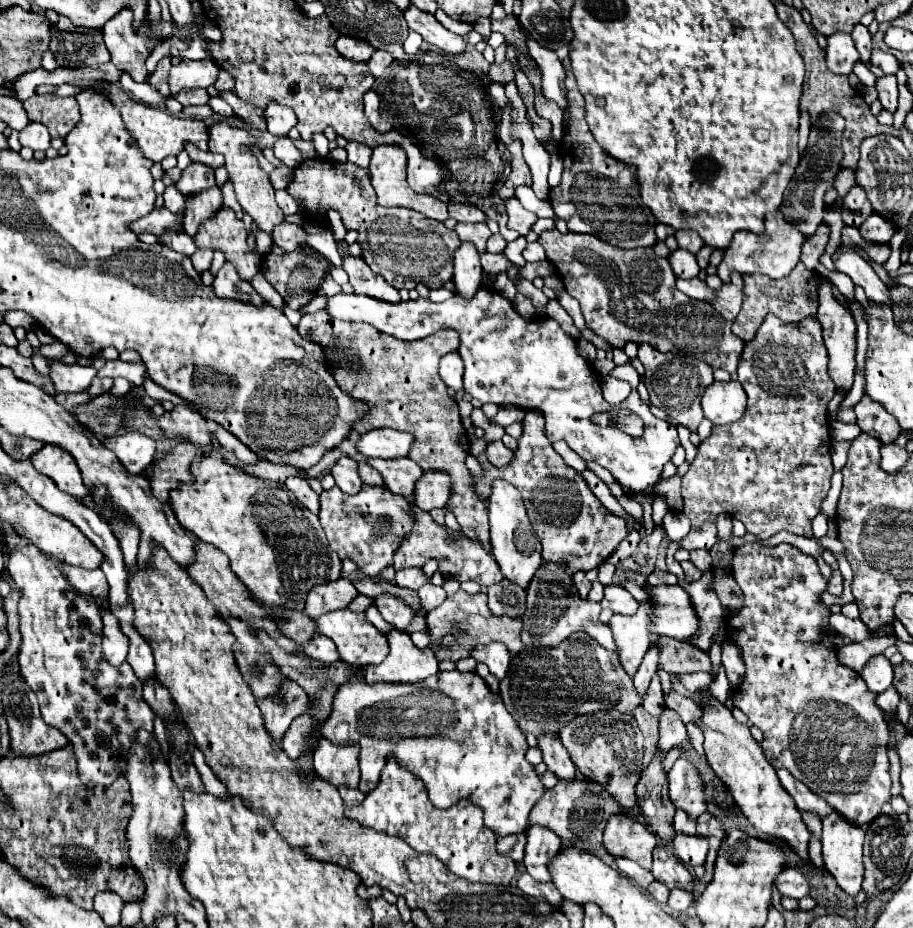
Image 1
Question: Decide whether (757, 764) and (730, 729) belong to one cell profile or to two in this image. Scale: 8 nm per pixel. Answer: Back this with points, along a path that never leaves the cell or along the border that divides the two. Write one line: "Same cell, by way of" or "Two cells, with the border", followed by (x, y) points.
Same cell, by way of (753, 764)

